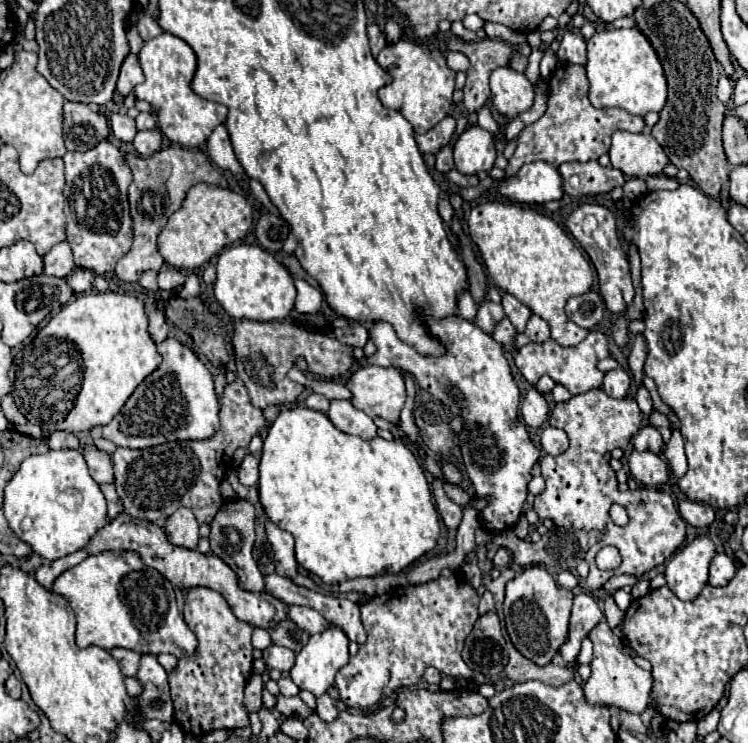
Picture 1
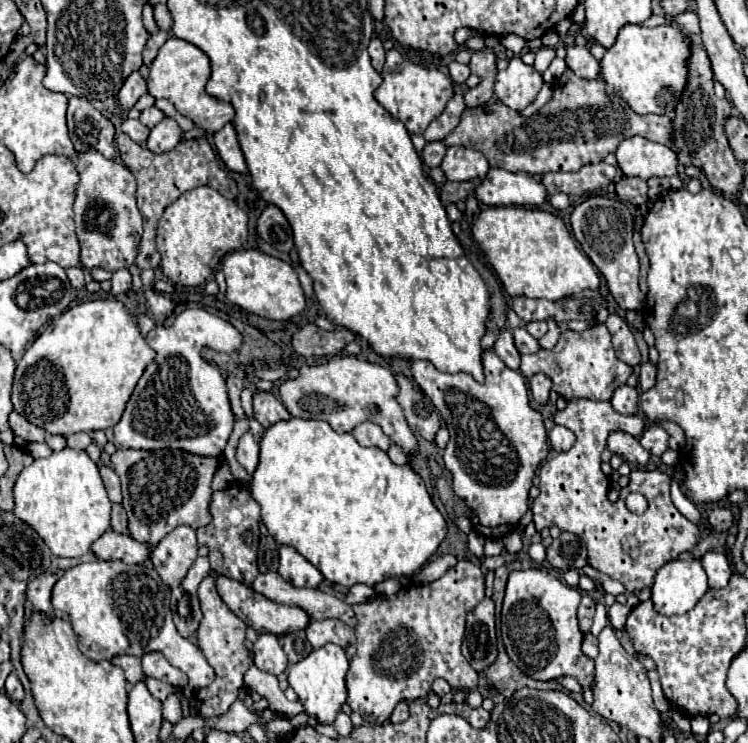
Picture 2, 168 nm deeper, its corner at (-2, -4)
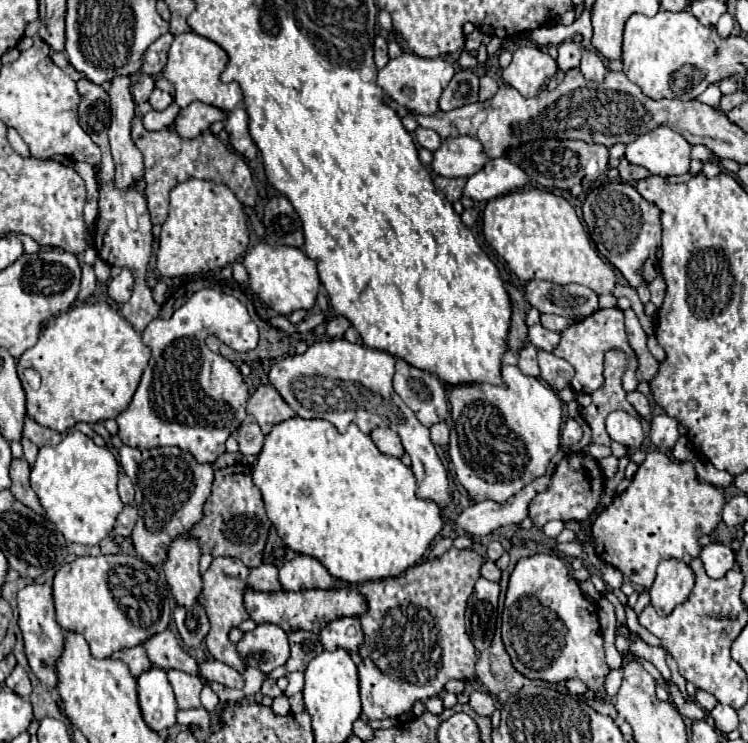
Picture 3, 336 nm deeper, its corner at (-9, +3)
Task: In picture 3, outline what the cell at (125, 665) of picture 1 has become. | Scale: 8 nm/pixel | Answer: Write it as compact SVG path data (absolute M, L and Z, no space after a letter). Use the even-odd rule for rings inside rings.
M133 646L133 648L123 648L119 652L113 652L111 658L117 658L117 660L123 660L127 666L129 666L129 672L137 678L139 674L143 674L145 670L151 668L151 662L145 654L145 648L143 646Z

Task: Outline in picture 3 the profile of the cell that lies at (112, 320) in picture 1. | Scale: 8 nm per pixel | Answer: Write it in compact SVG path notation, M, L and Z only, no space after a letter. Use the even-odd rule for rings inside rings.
M85 302L79 306L73 306L71 310L59 314L59 318L51 318L45 328L39 332L39 340L33 348L25 350L23 356L17 360L17 372L23 382L23 388L27 392L27 416L35 420L37 424L55 430L59 434L73 428L77 422L95 424L99 420L109 420L121 414L125 406L129 406L129 398L133 398L137 390L137 382L141 380L141 374L149 362L149 348L141 342L141 334L121 318L119 312L115 312L105 302ZM27 366L33 366L41 376L41 386L33 390L23 376L23 370Z

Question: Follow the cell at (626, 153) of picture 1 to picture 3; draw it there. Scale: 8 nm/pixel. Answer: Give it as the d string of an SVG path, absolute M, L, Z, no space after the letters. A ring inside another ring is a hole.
M659 126L627 144L625 158L655 176L679 176L689 172L691 144L671 128Z

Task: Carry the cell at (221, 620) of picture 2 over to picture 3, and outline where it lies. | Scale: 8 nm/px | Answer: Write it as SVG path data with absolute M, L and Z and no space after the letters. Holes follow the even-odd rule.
M215 558L211 562L211 566L207 568L207 572L203 574L203 604L205 604L207 618L211 622L211 630L205 638L207 650L211 652L211 656L215 660L229 664L237 672L243 672L245 664L241 662L241 658L235 650L235 644L229 640L229 630L249 618L247 610L243 606L243 594L247 588L259 590L259 592L279 592L281 584L277 578L277 568L273 564L261 564L257 568L247 568L237 558Z

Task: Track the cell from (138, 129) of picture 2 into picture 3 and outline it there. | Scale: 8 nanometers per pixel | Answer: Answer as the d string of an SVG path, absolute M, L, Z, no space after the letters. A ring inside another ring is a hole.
M173 102L171 106L167 106L165 110L151 110L149 114L143 116L143 126L147 130L165 130L175 126L175 118L179 114L179 106Z

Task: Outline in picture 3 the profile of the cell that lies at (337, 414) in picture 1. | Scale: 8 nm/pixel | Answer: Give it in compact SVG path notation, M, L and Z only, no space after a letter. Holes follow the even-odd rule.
M375 428L375 430L371 432L371 438L373 438L375 446L377 446L383 454L387 454L387 456L401 458L401 456L405 454L403 444L401 444L397 432L393 432L391 428Z

